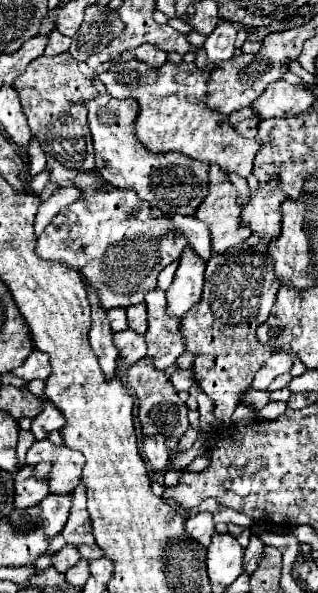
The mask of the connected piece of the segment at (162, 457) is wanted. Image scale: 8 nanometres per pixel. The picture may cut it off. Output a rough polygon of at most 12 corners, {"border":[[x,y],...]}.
{"border":[[164,436],[144,440],[146,462],[156,476],[170,464]]}

